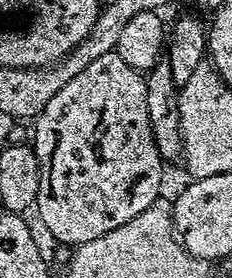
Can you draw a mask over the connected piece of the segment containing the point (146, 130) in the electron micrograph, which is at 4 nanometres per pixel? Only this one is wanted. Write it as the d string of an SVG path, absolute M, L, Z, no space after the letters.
M115 52L106 56L98 56L98 60L93 60L83 72L78 72L78 76L74 76L74 80L70 80L70 84L66 84L66 88L62 88L62 92L58 92L58 96L54 96L54 100L50 100L50 104L46 104L43 112L34 119L34 140L36 136L34 149L40 165L40 183L34 210L35 213L40 213L40 222L48 229L49 236L65 242L69 248L81 246L90 240L98 240L98 236L106 236L106 232L114 232L114 228L122 228L126 220L134 220L134 216L146 212L146 208L150 208L150 204L154 204L154 200L161 197L160 181L165 163L158 152L158 144L154 144L150 115L146 113L144 80L145 75L141 71L130 68L130 64L126 64L126 60L122 60L122 56L118 56Z

